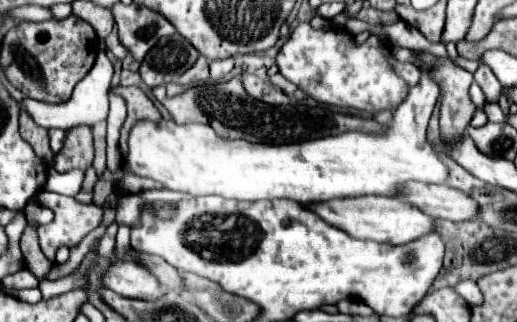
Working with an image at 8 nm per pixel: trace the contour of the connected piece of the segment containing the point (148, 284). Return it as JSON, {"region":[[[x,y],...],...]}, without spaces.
{"region":[[[112,261],[112,265],[102,275],[102,285],[122,297],[144,301],[156,301],[164,293],[152,273],[146,273],[142,265],[126,261]]]}

